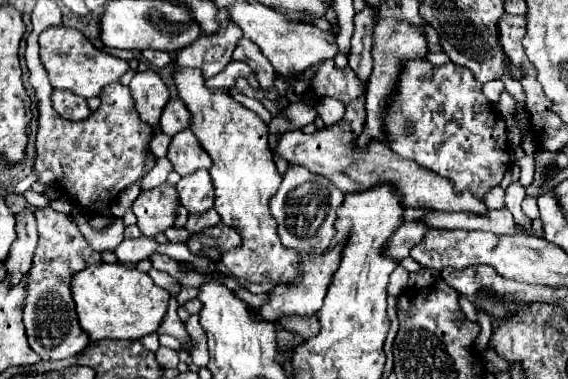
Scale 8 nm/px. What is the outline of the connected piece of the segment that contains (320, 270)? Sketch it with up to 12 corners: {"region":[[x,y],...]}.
{"region":[[340,250],[304,256],[300,284],[276,286],[260,316],[314,316],[320,310]]}

